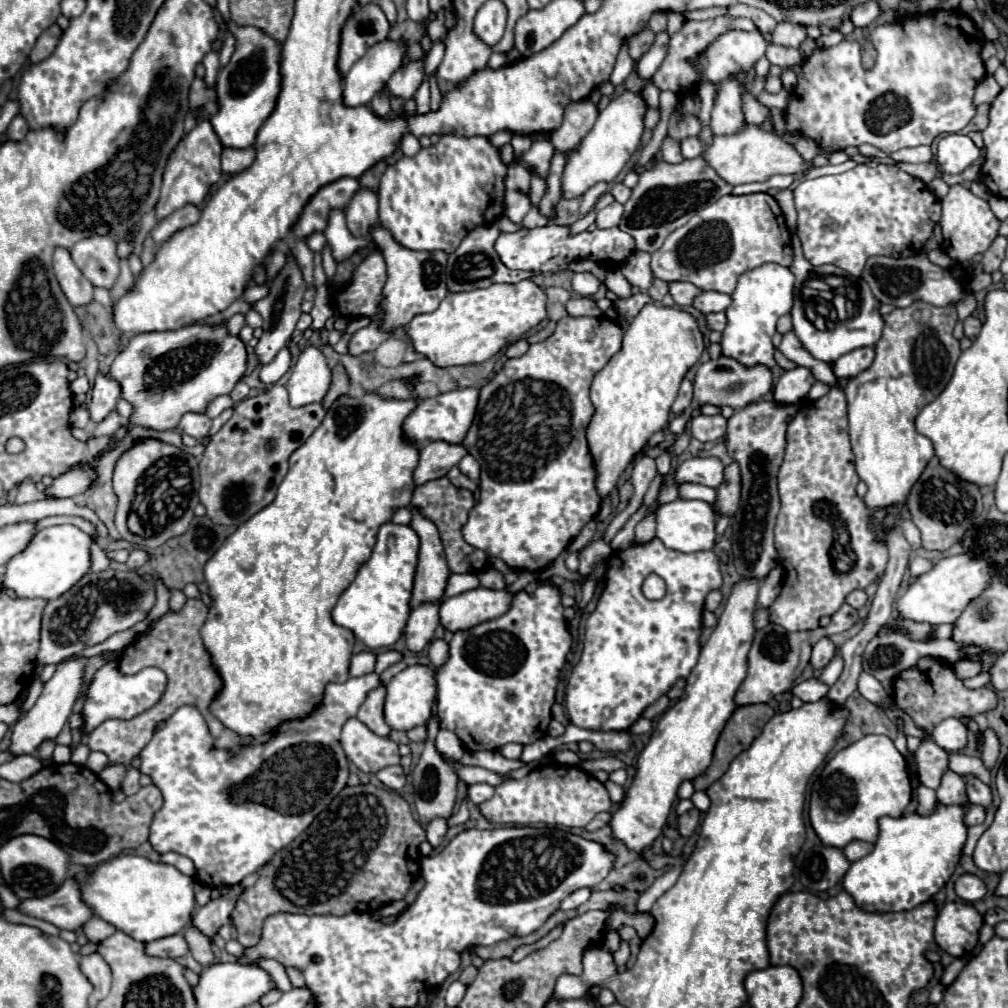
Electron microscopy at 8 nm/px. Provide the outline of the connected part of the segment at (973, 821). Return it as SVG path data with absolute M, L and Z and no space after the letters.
M970 804L970 810L966 814L966 824L968 826L976 826L976 824L982 824L984 820L986 820L986 808Z

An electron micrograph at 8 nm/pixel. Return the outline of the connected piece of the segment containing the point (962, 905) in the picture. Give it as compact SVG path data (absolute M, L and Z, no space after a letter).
M963 901L946 902L938 912L934 940L940 950L952 958L970 954L979 941L980 926L984 924L976 908Z

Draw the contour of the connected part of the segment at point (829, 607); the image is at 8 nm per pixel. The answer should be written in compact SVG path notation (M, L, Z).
M830 388L830 392L820 400L806 402L790 420L786 430L786 454L778 472L780 512L774 526L774 542L780 566L786 572L786 582L774 604L768 608L772 624L778 624L788 632L814 630L822 616L838 612L852 590L864 590L884 574L888 564L888 546L882 538L886 512L864 504L856 494L858 480L848 436L846 396L840 388Z

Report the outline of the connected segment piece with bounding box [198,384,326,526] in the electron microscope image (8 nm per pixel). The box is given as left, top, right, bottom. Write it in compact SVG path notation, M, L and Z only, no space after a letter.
M274 384L254 398L234 406L232 418L210 440L200 460L200 504L214 524L240 526L250 516L266 508L276 496L278 484L288 472L288 458L322 424L326 410L322 404L292 408L284 386Z

